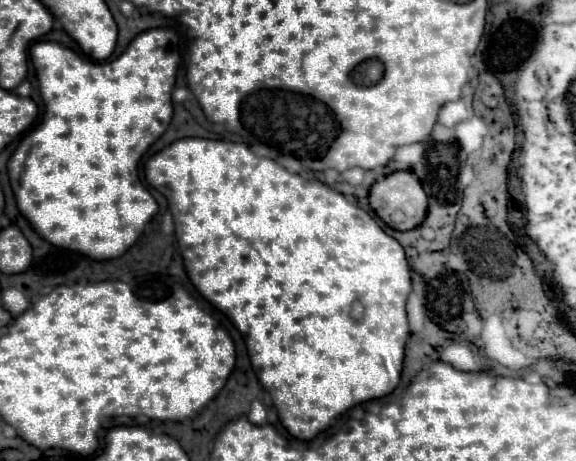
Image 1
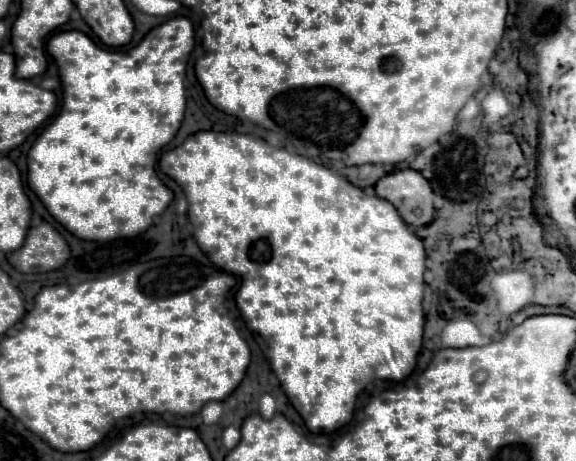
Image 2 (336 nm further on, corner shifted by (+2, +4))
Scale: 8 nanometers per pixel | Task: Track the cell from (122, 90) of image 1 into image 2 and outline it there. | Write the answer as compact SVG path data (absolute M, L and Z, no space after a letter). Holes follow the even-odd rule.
M183 16L153 28L131 52L103 50L77 30L49 38L47 52L59 66L63 106L27 154L27 182L49 214L73 236L95 242L139 236L173 200L173 192L155 174L155 160L181 126L185 114L183 78L193 46L193 26Z

